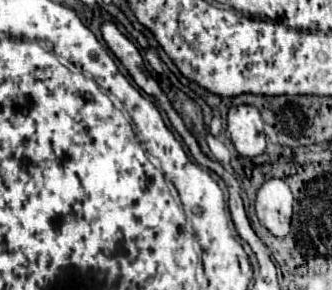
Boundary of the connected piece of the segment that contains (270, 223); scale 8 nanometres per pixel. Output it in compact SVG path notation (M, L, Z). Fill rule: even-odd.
M270 178L258 188L256 216L274 236L288 234L292 216L292 192L284 180Z

